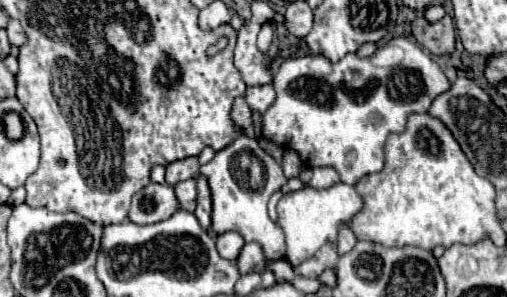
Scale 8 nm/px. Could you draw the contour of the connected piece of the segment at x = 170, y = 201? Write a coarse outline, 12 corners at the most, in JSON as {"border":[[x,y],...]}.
{"border":[[149,183],[133,195],[129,219],[151,225],[179,209],[173,187]]}

